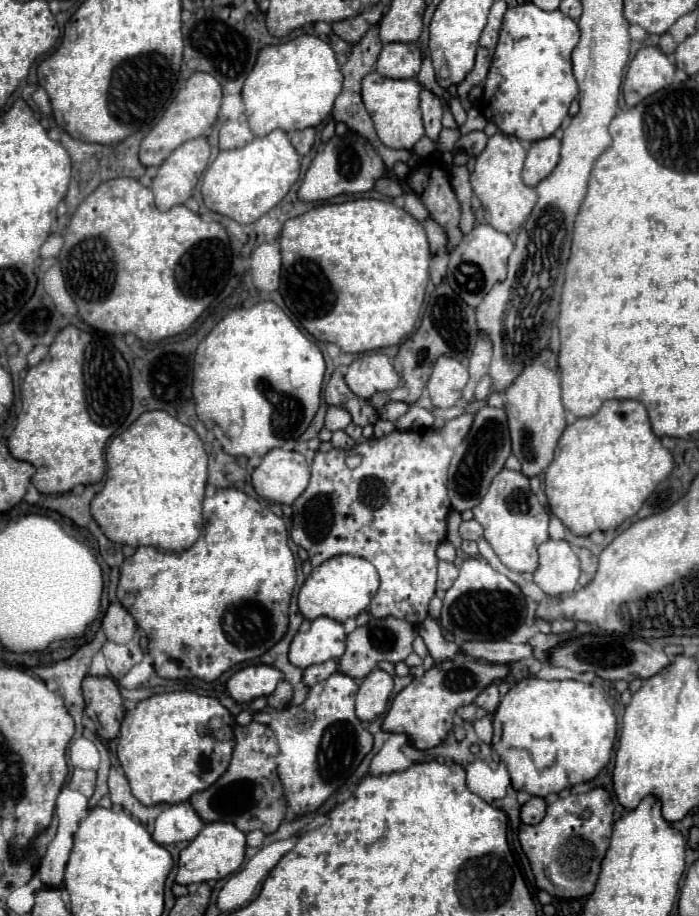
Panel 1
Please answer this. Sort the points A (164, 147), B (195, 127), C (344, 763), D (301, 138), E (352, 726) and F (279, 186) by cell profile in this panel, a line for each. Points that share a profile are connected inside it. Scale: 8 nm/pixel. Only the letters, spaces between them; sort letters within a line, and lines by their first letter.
A B
C E
D
F

